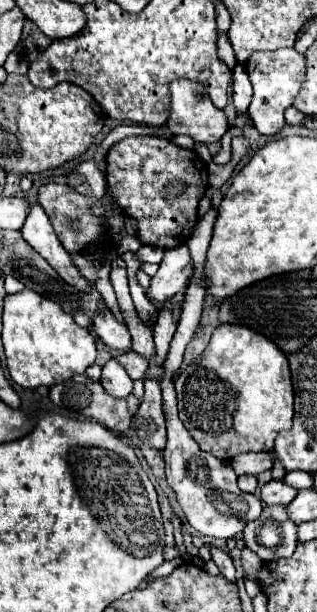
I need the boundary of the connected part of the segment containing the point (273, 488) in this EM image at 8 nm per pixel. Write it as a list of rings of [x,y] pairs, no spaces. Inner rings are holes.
[[[270,480],[262,490],[260,490],[260,498],[266,506],[288,506],[290,500],[294,500],[294,496],[298,494],[298,490],[290,488],[288,484],[284,484],[282,480]]]

